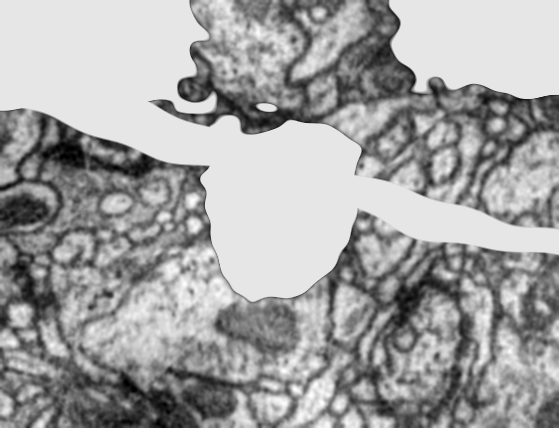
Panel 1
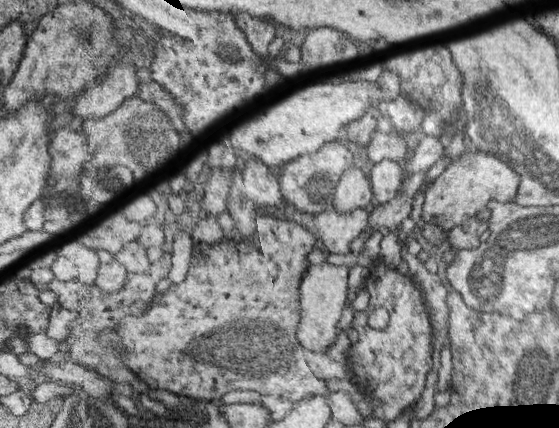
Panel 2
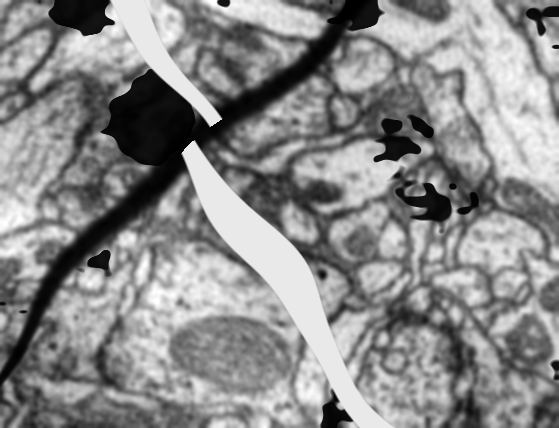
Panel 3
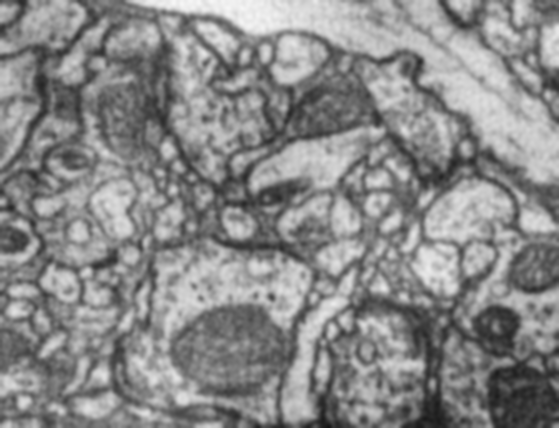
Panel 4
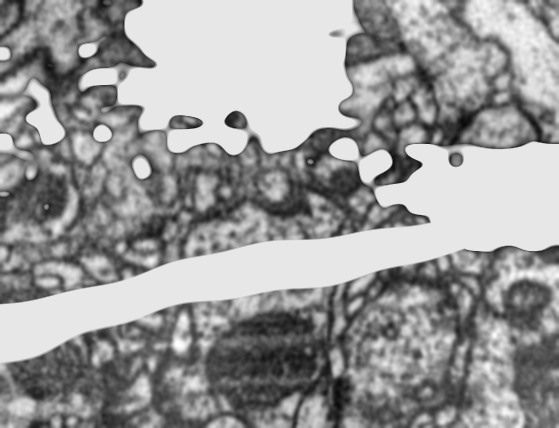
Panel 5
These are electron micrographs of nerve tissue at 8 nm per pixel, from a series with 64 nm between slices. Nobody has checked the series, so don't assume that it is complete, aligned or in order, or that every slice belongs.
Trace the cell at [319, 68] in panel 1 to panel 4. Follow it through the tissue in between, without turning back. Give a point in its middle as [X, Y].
[297, 57]

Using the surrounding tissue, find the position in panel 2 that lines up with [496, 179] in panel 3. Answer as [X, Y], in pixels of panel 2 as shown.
[476, 106]

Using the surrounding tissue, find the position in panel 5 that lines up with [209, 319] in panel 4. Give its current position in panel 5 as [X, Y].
[244, 332]

